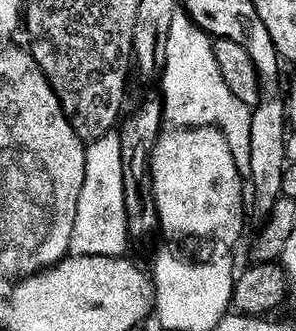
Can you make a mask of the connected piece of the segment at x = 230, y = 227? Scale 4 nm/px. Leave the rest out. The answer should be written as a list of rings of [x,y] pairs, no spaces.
[[[175,127],[170,131],[172,133],[167,133],[167,131],[160,132],[158,141],[151,148],[151,196],[155,198],[158,228],[160,230],[164,229],[167,233],[176,233],[179,237],[216,237],[217,240],[223,241],[226,237],[237,236],[243,229],[243,209],[239,206],[239,200],[243,197],[245,181],[241,176],[240,166],[231,153],[226,140],[221,136],[218,129],[210,127]]]

